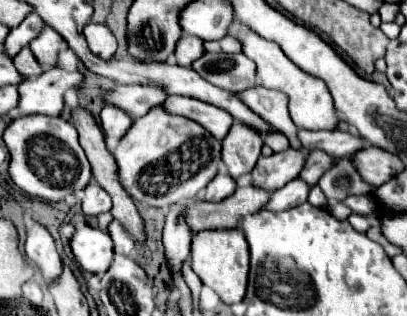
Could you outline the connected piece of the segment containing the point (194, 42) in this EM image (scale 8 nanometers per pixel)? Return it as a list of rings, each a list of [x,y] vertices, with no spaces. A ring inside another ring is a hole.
[[[181,36],[181,40],[177,42],[177,50],[175,50],[175,58],[179,66],[191,66],[197,58],[201,58],[205,52],[203,48],[203,40],[201,38],[193,38],[193,36]]]

